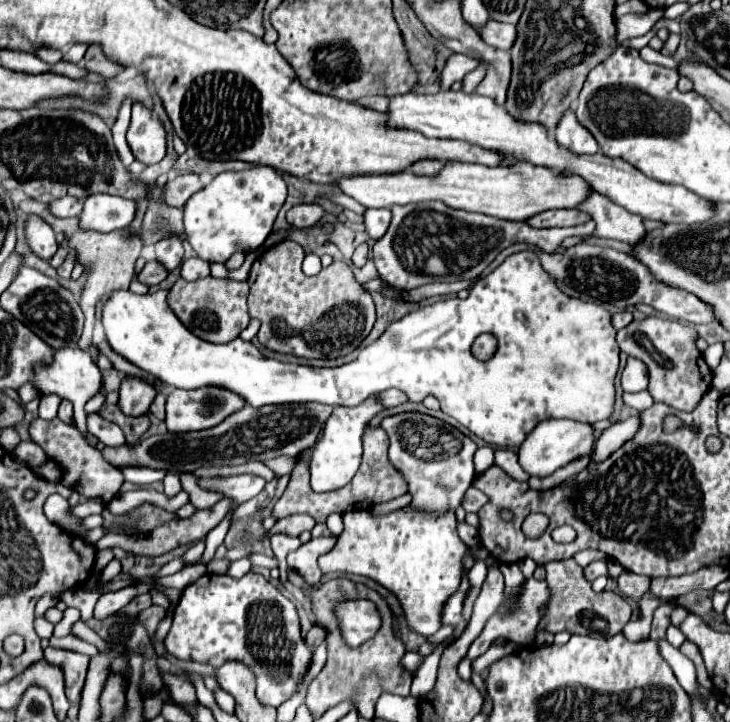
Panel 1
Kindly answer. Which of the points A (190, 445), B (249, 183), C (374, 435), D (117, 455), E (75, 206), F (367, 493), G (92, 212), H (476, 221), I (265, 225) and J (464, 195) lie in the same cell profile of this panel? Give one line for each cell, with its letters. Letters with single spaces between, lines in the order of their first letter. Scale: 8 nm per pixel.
A D
B I
C F
E
G
H
J

